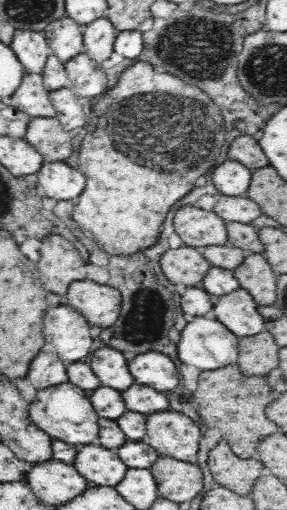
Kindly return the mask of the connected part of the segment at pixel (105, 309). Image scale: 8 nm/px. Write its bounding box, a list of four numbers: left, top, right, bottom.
[70,279,121,328]

